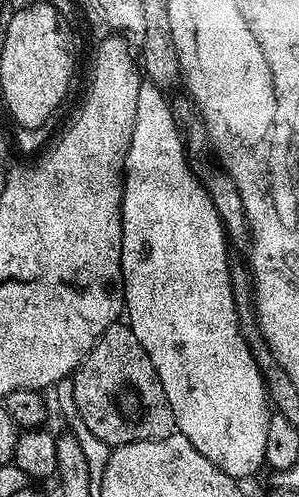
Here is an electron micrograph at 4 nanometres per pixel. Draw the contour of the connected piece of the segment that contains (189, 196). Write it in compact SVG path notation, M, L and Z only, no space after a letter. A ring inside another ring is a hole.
M144 81L142 88L137 92L137 120L134 124L134 138L127 158L127 169L123 175L123 239L121 240L121 264L123 265L123 301L125 303L125 318L131 327L133 336L145 348L157 376L161 380L161 388L165 388L165 396L173 408L173 416L178 433L184 434L221 472L230 478L244 480L250 474L255 474L259 469L264 469L267 457L265 456L265 432L271 419L267 389L263 383L261 372L250 355L249 348L241 338L241 328L238 326L237 308L234 307L233 292L230 288L229 274L229 240L225 235L224 224L214 207L213 200L200 185L199 179L192 170L192 164L184 149L184 135L179 129L179 123L174 118L168 95L161 91L150 81Z

